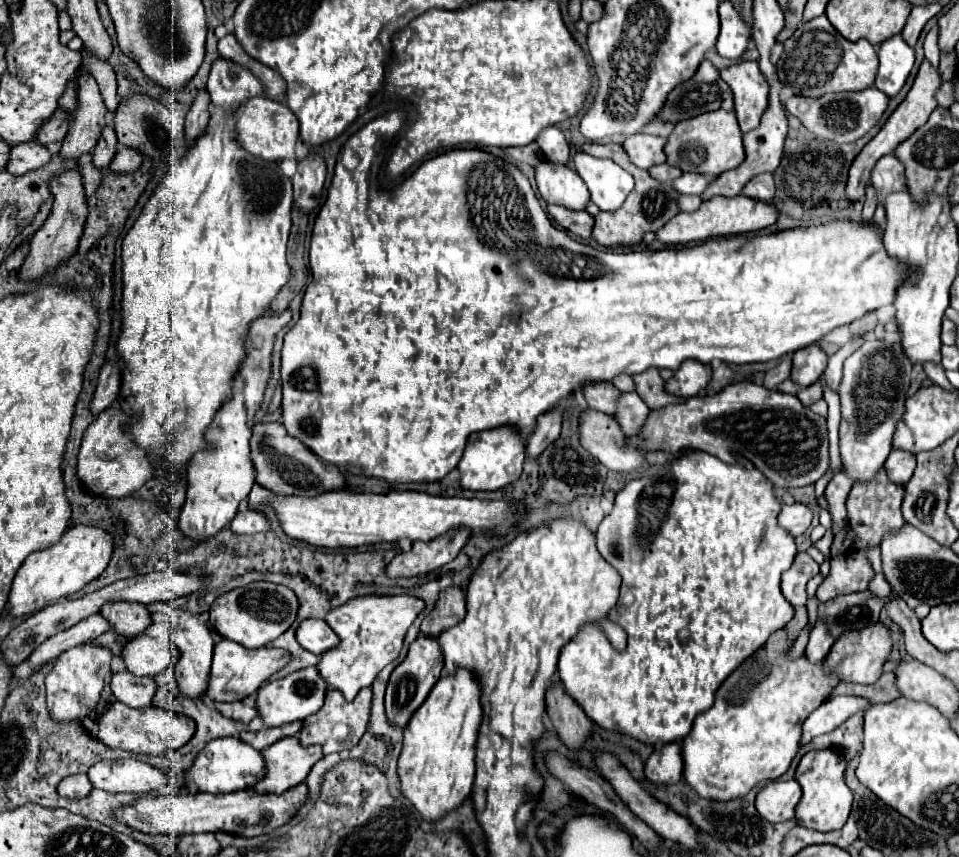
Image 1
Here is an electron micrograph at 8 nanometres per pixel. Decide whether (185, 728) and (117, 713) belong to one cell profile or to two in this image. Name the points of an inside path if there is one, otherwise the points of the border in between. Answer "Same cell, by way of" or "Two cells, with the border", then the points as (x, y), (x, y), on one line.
Same cell, by way of (176, 727), (129, 723)

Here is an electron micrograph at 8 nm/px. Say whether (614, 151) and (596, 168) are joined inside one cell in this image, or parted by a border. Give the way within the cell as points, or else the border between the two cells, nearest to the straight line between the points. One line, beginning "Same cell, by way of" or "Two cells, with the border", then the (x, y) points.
Two cells, with the border (580, 149), (589, 153), (592, 157), (611, 159), (614, 163), (620, 165), (622, 169), (625, 169), (635, 179), (635, 187), (633, 189)

